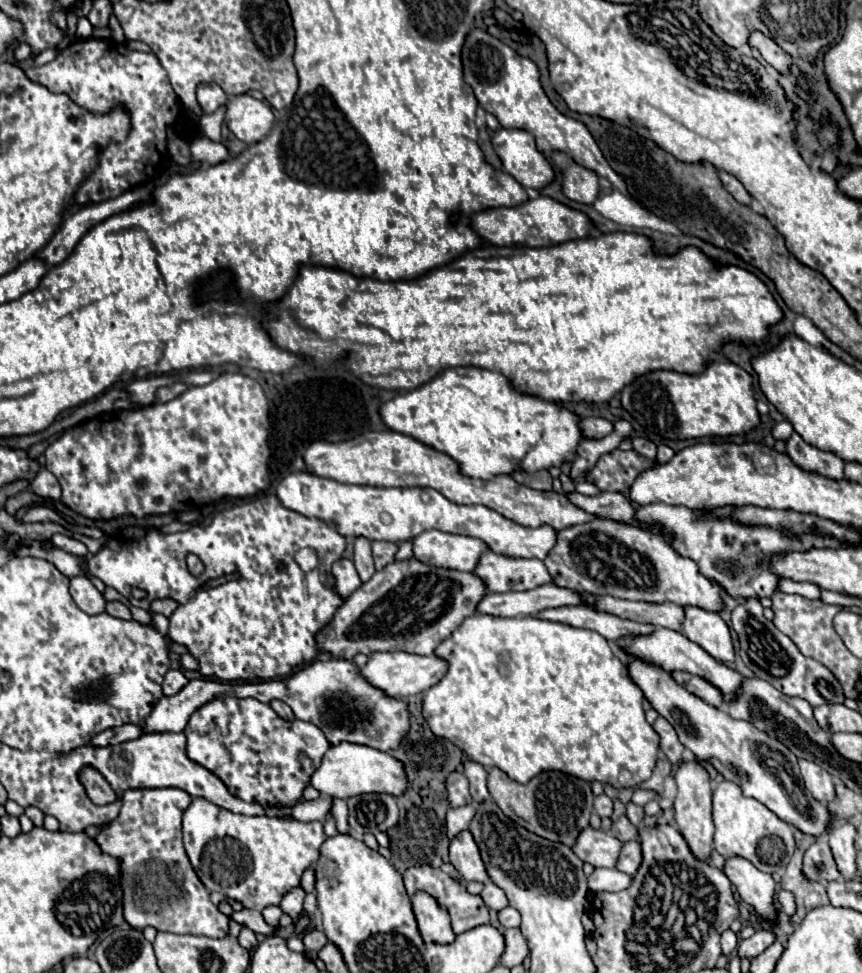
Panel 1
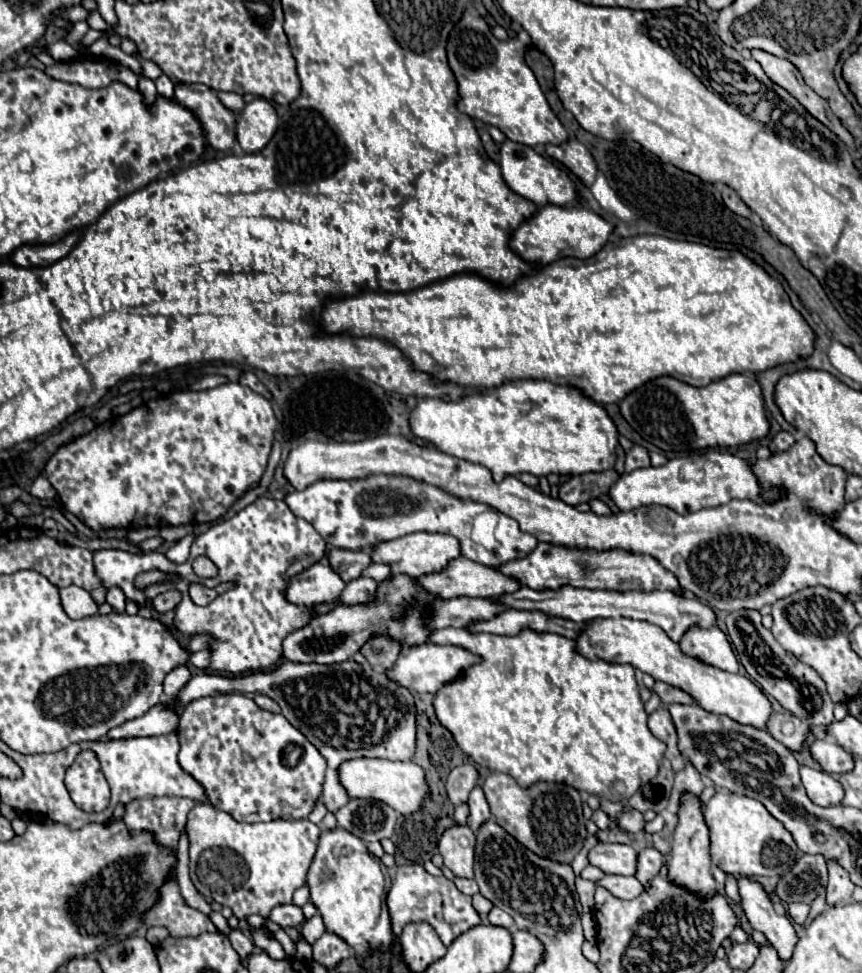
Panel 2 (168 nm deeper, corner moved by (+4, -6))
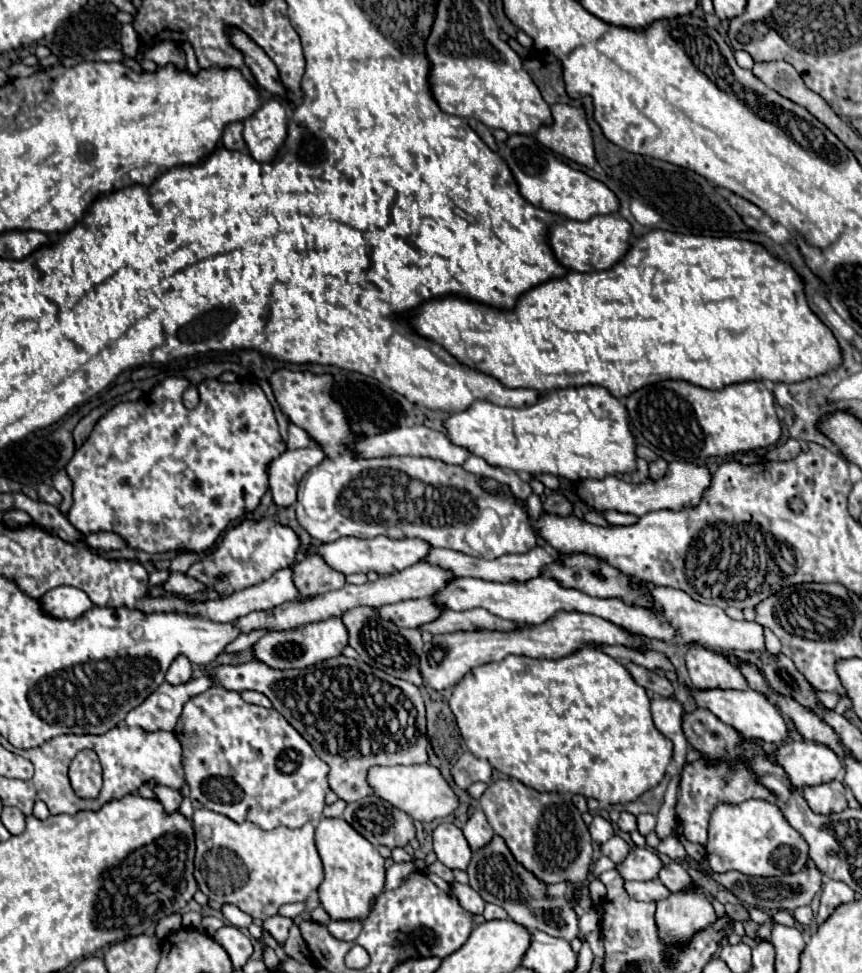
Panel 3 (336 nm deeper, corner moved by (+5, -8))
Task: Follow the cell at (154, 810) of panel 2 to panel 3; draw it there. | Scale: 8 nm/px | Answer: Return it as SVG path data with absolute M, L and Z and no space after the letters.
M155 786L155 788L157 788L157 798L163 802L167 812L173 812L173 810L179 808L179 804L181 804L179 790L173 790L173 788L167 788L167 786Z

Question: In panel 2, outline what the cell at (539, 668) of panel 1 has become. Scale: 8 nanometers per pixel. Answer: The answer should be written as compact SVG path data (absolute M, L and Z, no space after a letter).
M448 628L432 632L430 642L440 646L464 646L468 652L482 658L482 662L472 664L454 682L444 684L434 696L436 718L456 738L460 750L478 766L504 772L522 788L528 788L538 780L562 782L612 802L630 798L658 774L666 746L652 736L646 726L648 716L638 694L632 666L584 658L574 648L574 640L528 628L516 636L476 634L468 628Z

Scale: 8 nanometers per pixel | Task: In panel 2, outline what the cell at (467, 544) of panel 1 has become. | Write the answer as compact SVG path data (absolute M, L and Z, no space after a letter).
M416 532L416 534L408 534L404 538L382 542L372 552L374 562L390 564L394 574L402 572L412 578L420 578L420 574L432 574L436 570L444 570L444 566L448 566L448 562L452 562L460 556L462 556L460 542L456 542L456 538L446 536L446 534L430 534L430 532Z

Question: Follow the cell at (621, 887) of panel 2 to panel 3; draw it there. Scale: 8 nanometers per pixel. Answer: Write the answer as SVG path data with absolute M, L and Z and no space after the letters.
M625 882L625 890L631 898L643 900L643 902L659 902L671 894L659 882Z

